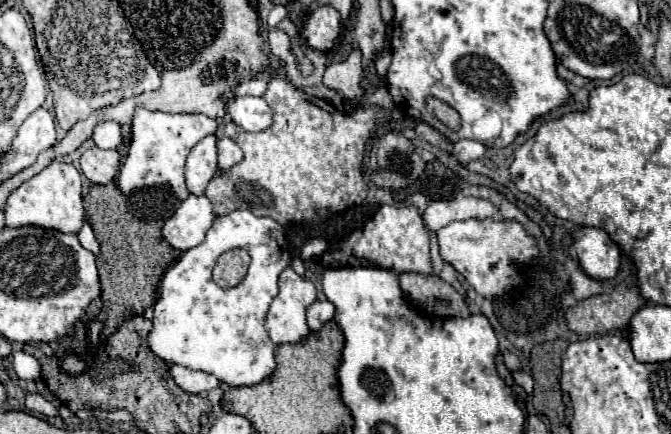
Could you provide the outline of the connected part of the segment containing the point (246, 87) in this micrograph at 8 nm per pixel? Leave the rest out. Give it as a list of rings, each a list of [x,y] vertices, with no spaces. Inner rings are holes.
[[[250,79],[236,87],[234,95],[262,95],[266,91],[266,79]]]

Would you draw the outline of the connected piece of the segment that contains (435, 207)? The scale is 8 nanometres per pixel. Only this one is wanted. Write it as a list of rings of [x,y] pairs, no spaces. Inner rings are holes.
[[[452,199],[452,201],[432,201],[422,213],[422,221],[426,229],[436,231],[452,221],[466,219],[492,219],[498,211],[484,199]]]

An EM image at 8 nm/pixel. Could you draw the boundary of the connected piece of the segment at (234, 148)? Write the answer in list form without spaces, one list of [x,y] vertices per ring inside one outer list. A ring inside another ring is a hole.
[[[222,137],[218,141],[218,167],[226,171],[240,161],[242,161],[242,149],[238,147],[238,143],[232,141],[230,137]]]

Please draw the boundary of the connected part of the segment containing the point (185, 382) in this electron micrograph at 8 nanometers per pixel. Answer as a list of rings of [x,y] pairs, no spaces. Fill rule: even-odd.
[[[170,365],[170,375],[182,391],[188,391],[194,395],[204,395],[210,389],[220,385],[220,381],[214,375],[208,375],[202,371],[192,371],[192,369],[186,369],[182,365]]]

